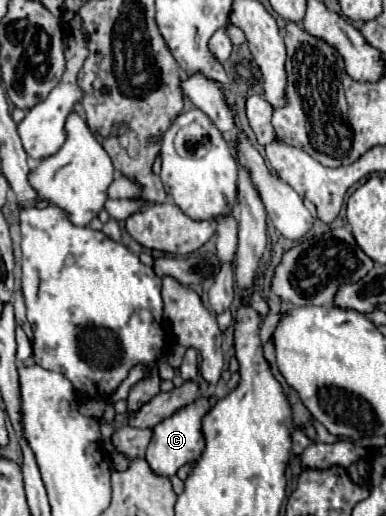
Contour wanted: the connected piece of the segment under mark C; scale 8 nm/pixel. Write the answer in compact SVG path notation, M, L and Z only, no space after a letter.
M198 397L196 401L184 405L182 409L178 409L176 413L166 417L158 425L154 425L152 439L150 439L150 445L148 445L148 451L146 451L146 461L150 463L150 467L156 473L172 477L172 475L176 475L178 467L182 467L184 463L192 463L200 457L200 451L204 449L204 435L200 431L200 423L202 423L202 417L208 411L210 411L208 399Z

